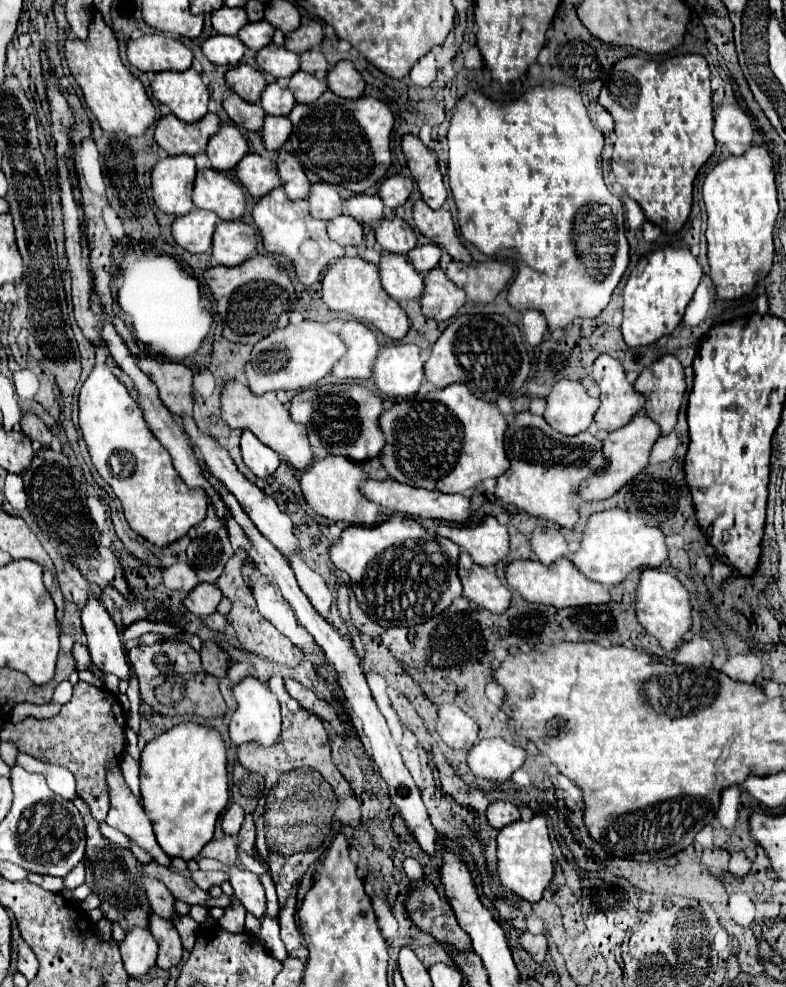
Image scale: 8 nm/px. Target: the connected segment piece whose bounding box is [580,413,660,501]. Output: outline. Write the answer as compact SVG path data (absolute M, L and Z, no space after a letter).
M638 413L632 417L632 421L616 431L612 431L606 439L604 439L604 447L602 453L608 459L608 467L606 473L604 469L598 473L594 473L580 489L582 499L586 501L600 501L600 499L608 499L612 497L622 485L626 485L628 481L632 481L638 473L642 473L642 469L646 469L648 461L650 461L650 451L654 447L654 443L660 437L660 427L656 427L656 423L646 415L646 413Z

